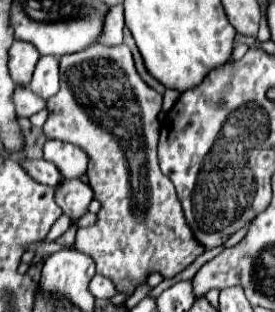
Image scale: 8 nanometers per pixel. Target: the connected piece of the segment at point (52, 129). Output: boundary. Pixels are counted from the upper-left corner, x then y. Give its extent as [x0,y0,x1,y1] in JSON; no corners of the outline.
[44,44,204,294]

